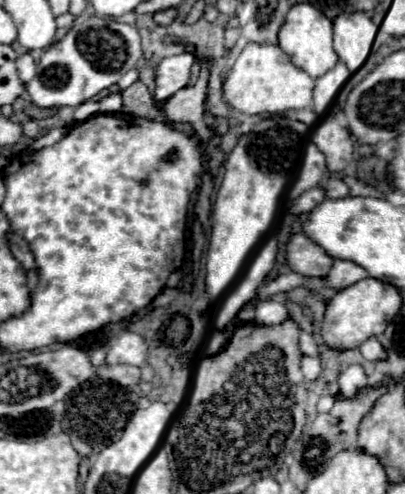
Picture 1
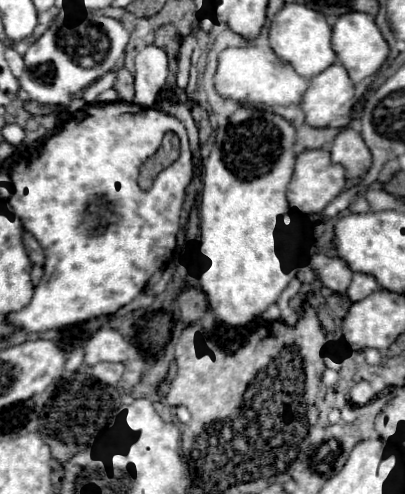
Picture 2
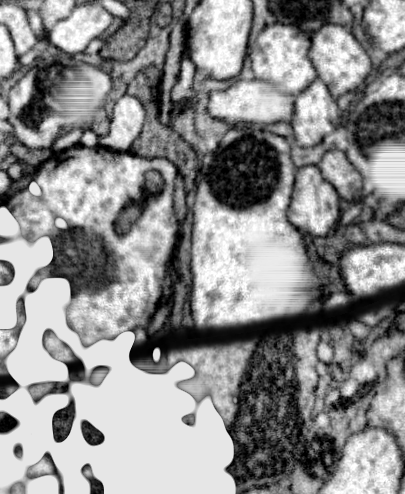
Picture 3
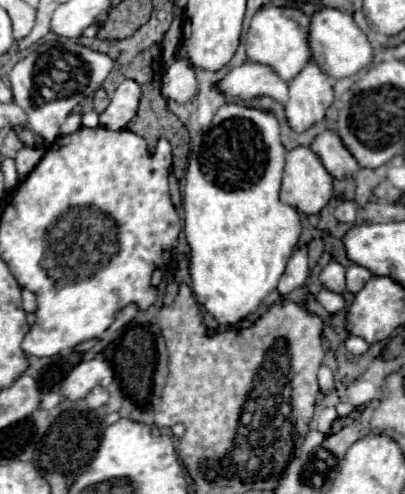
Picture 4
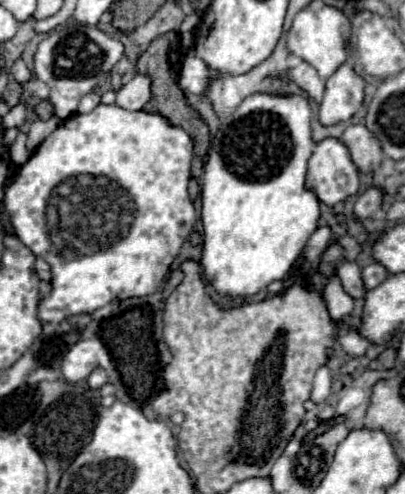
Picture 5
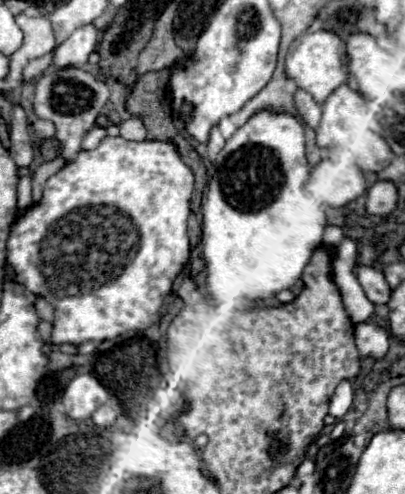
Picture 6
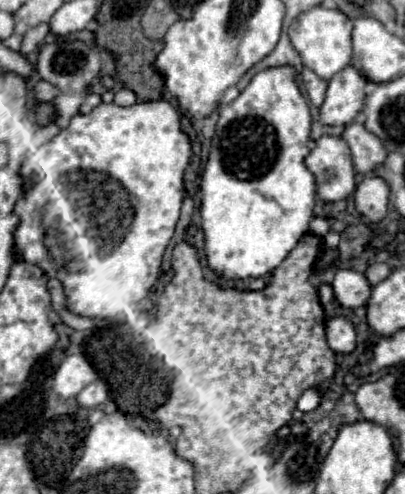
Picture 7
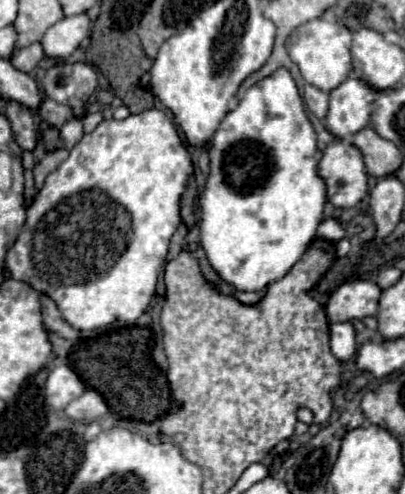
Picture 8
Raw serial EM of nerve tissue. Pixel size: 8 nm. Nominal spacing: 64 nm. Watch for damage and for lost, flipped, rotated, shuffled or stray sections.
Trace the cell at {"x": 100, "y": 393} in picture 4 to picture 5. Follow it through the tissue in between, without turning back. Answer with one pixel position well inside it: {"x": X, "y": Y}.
{"x": 99, "y": 378}

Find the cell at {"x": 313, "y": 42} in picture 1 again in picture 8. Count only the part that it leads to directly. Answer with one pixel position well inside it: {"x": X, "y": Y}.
{"x": 323, "y": 49}

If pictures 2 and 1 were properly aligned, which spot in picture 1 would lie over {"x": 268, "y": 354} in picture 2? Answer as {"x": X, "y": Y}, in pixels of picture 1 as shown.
{"x": 244, "y": 347}

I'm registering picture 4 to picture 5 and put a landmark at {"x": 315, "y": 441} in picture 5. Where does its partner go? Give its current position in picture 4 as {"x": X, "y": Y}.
{"x": 326, "y": 444}

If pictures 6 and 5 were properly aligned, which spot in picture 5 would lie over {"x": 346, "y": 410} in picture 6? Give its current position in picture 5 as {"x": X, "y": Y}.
{"x": 326, "y": 400}

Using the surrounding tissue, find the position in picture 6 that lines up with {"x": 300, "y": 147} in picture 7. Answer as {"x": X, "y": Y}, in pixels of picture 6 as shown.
{"x": 301, "y": 170}

